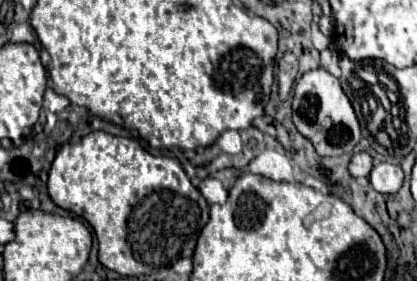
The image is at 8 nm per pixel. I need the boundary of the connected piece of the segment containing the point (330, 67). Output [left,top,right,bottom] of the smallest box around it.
[321,49,341,77]

